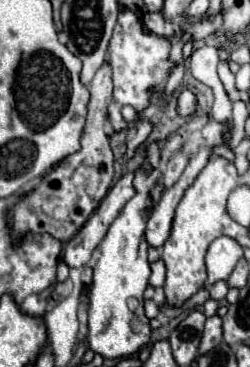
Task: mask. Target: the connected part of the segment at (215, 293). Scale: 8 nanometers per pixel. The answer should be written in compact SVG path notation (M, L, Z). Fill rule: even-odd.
M224 280L220 282L214 282L214 284L208 284L208 292L210 292L210 298L216 300L216 302L222 302L226 298L226 292L228 292L228 284Z

